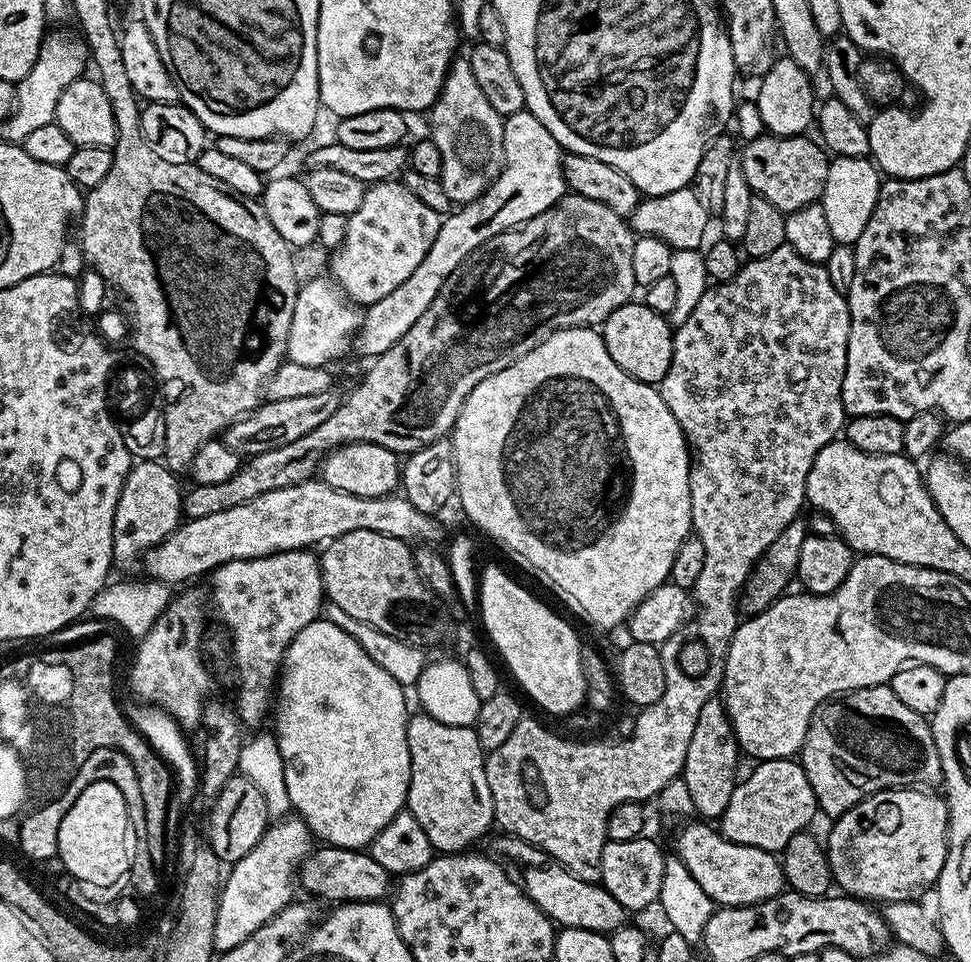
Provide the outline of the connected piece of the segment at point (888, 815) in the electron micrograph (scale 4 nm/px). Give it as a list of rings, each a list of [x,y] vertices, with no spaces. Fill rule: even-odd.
[[[887,788],[858,802],[841,816],[835,817],[826,839],[826,851],[832,879],[841,893],[865,902],[916,900],[935,885],[948,853],[948,801],[932,790]]]

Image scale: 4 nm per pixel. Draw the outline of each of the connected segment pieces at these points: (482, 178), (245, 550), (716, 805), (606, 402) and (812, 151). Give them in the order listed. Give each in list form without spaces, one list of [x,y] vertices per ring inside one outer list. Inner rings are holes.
[[[460,59],[453,61],[448,78],[444,81],[444,89],[440,92],[436,103],[432,105],[430,115],[432,115],[432,140],[436,143],[437,150],[444,155],[445,160],[444,169],[438,173],[440,186],[449,201],[457,200],[455,203],[463,206],[472,200],[477,200],[494,183],[504,168],[505,117],[500,116],[498,110],[494,110],[492,101],[474,78],[471,63]]]
[[[313,478],[282,490],[270,490],[270,494],[258,494],[258,498],[242,502],[242,506],[233,506],[231,510],[221,510],[219,514],[185,519],[160,545],[144,553],[142,568],[148,571],[151,579],[177,586],[195,576],[207,577],[226,562],[310,548],[316,546],[312,544],[324,544],[354,530],[374,530],[405,542],[424,542],[432,534],[429,520],[427,513],[418,510],[403,495],[346,494],[321,479]]]
[[[723,699],[708,700],[698,713],[690,746],[686,749],[686,762],[682,773],[686,790],[690,790],[690,802],[695,815],[700,815],[697,817],[708,822],[719,821],[730,802],[730,794],[734,794],[738,783],[736,767],[740,764],[740,756],[742,757],[742,749],[736,740],[728,712],[724,709]]]
[[[595,327],[559,328],[554,334],[547,336],[541,344],[534,346],[534,350],[530,350],[530,354],[526,354],[522,358],[518,358],[518,362],[506,366],[506,370],[498,370],[498,374],[494,374],[490,378],[478,382],[478,386],[474,386],[474,390],[470,390],[470,398],[466,398],[466,402],[458,414],[456,425],[452,427],[450,433],[450,439],[452,441],[452,453],[456,455],[456,491],[458,493],[458,501],[460,500],[461,506],[464,507],[465,514],[486,535],[493,536],[498,543],[505,544],[512,552],[517,552],[534,571],[541,572],[558,591],[565,592],[584,611],[584,616],[590,623],[597,624],[600,628],[616,628],[619,624],[621,627],[627,621],[628,617],[631,616],[633,610],[655,588],[665,584],[669,577],[671,577],[672,567],[674,566],[674,554],[678,554],[682,542],[687,540],[692,532],[690,482],[688,481],[690,471],[690,444],[685,440],[684,431],[678,426],[674,414],[670,414],[670,406],[666,406],[666,402],[660,397],[659,391],[653,385],[643,384],[641,380],[635,380],[633,376],[626,374],[626,370],[622,370],[622,366],[618,366],[618,362],[614,362],[614,358],[610,358],[610,350],[606,350],[606,342],[604,341],[603,335]]]
[[[765,134],[756,140],[747,141],[743,145],[745,180],[743,180],[743,183],[759,199],[769,200],[779,212],[785,214],[798,210],[807,204],[817,203],[823,197],[824,189],[828,187],[830,179],[830,156],[815,139],[812,141],[810,137],[811,135],[808,134],[801,134],[799,136],[773,136]]]

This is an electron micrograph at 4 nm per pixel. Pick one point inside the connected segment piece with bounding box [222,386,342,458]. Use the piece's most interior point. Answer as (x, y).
(274, 423)

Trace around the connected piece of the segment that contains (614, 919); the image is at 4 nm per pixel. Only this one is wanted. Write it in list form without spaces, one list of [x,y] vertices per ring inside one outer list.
[[[500,834],[493,842],[492,848],[491,851],[501,861],[509,865],[524,864],[524,880],[522,879],[524,893],[551,918],[553,924],[561,929],[581,928],[611,934],[617,928],[624,927],[626,923],[624,907],[614,900],[613,894],[608,893],[600,882],[579,880],[570,869],[553,862],[538,846],[517,836]]]

